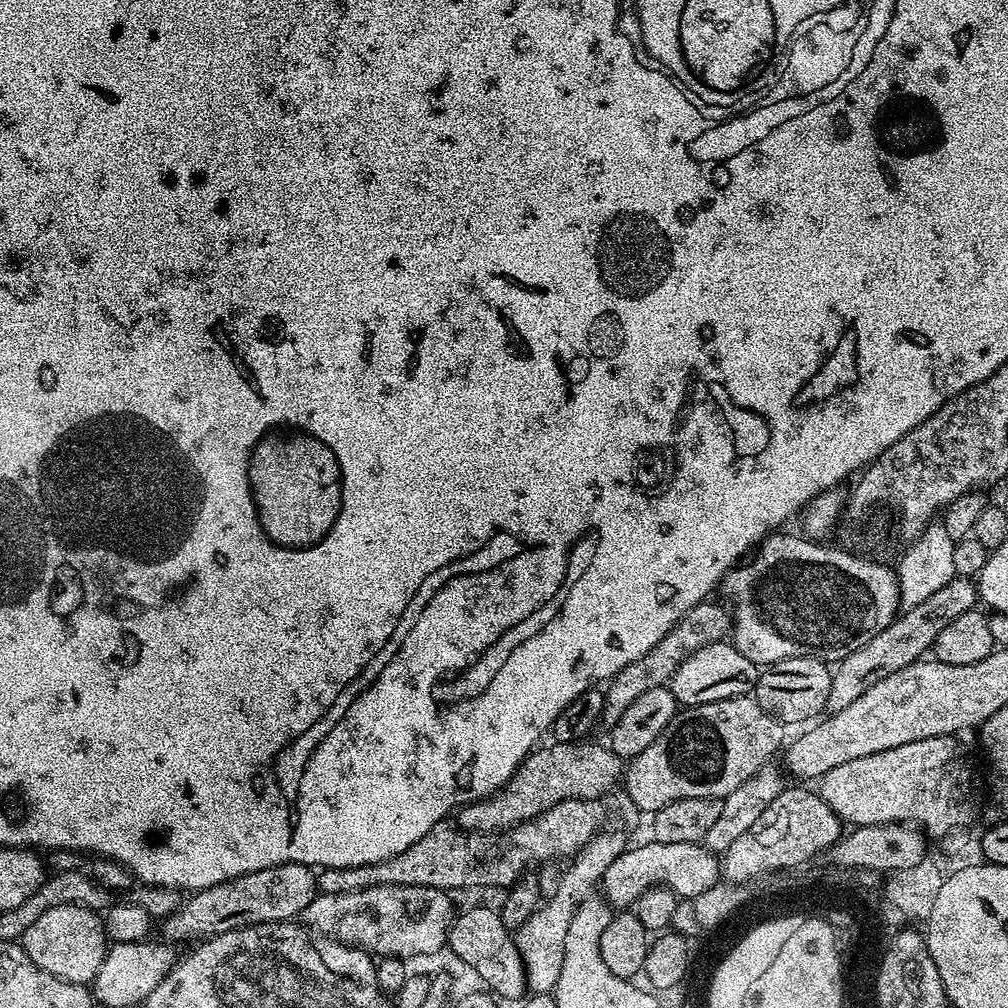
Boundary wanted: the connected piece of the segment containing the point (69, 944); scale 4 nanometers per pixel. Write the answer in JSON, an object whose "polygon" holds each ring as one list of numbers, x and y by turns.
{"polygon":[[54,906,54,910,46,910,46,914,42,914,30,926,30,930,24,932,22,947,25,954,34,962,34,966,46,970,46,974,54,974,54,978,88,986,96,979,104,961,106,951,104,922,89,908]]}

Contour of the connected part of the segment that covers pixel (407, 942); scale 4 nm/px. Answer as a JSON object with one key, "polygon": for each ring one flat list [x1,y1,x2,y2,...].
{"polygon":[[383,884,370,886,366,890,354,890,350,894,326,894,320,892,306,906,302,920,309,929,319,935,330,936,341,944,363,948,373,957,380,956,432,956,435,952,445,951,448,943,448,931,452,929,454,911,452,900,443,888,430,886,402,886,401,884]]}

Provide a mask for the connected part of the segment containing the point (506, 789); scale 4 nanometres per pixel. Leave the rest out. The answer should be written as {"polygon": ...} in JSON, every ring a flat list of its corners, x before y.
{"polygon":[[589,742,551,743,533,748,496,795,463,805,458,812,459,827,469,834,496,834,539,816,558,802,599,801,600,796,621,783,622,761,613,754,611,747,604,745,603,748,600,744]]}

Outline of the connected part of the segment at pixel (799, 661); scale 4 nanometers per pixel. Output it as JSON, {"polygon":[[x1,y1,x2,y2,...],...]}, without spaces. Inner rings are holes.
{"polygon":[[809,656,786,658,777,664,767,665,761,671,754,695,762,710,766,710,781,724,803,725,805,722,815,721,827,709,831,681,832,668,825,661,815,660],[803,720,808,721,803,722]]}

